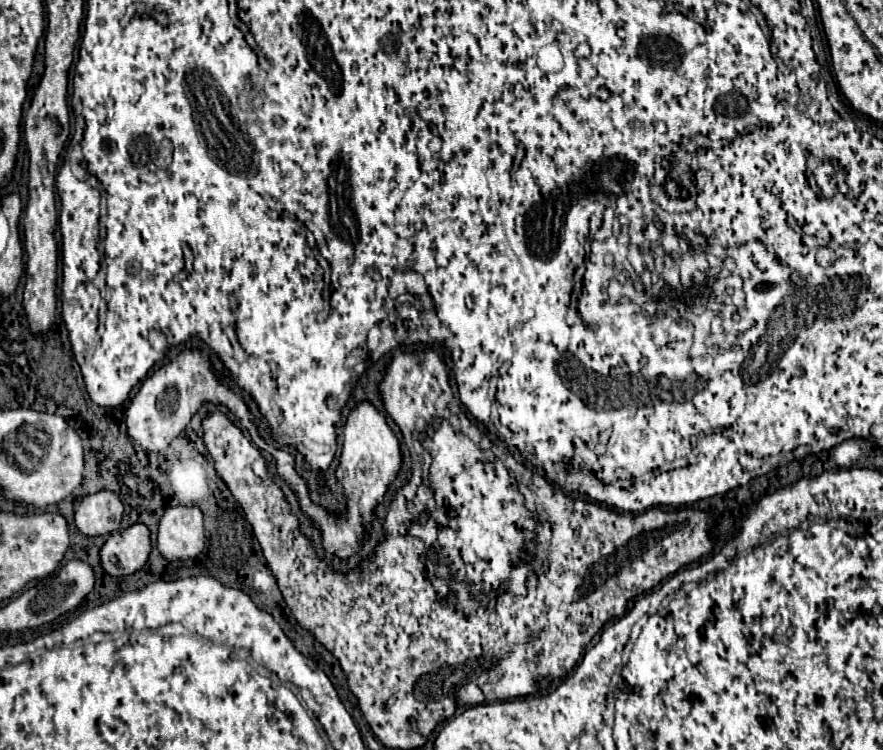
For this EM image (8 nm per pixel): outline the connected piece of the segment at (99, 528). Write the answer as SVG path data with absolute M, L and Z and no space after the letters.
M100 490L80 500L76 508L76 526L82 534L102 536L120 528L124 504L112 490Z

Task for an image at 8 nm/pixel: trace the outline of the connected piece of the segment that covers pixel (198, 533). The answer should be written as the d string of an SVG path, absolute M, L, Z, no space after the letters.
M170 506L160 518L158 550L168 560L186 560L202 552L206 544L202 512L198 506Z

